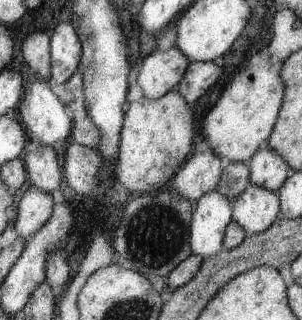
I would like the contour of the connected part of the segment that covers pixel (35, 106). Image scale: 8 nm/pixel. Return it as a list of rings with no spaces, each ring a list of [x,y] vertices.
[[[37,80],[30,88],[18,108],[20,120],[27,126],[34,143],[57,151],[62,147],[54,147],[54,144],[70,136],[72,120],[60,100],[52,94],[48,82]]]

